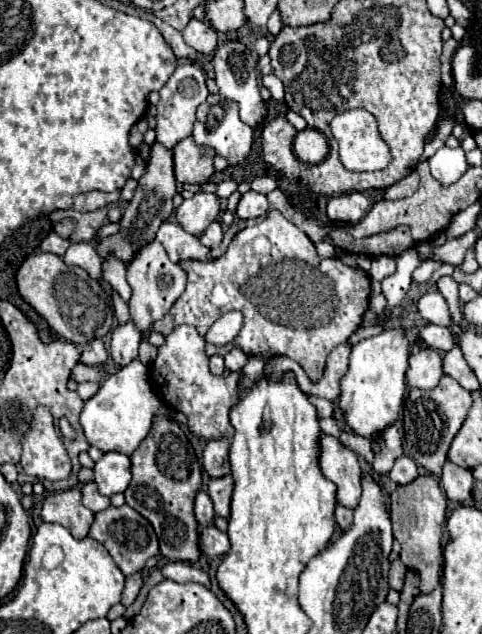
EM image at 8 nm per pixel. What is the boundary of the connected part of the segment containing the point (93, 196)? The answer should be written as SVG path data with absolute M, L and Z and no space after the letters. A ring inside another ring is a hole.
M92 190L92 192L84 192L84 194L76 194L74 196L74 210L80 210L80 212L98 210L108 204L114 204L118 198L120 198L120 190L114 190L114 192Z

